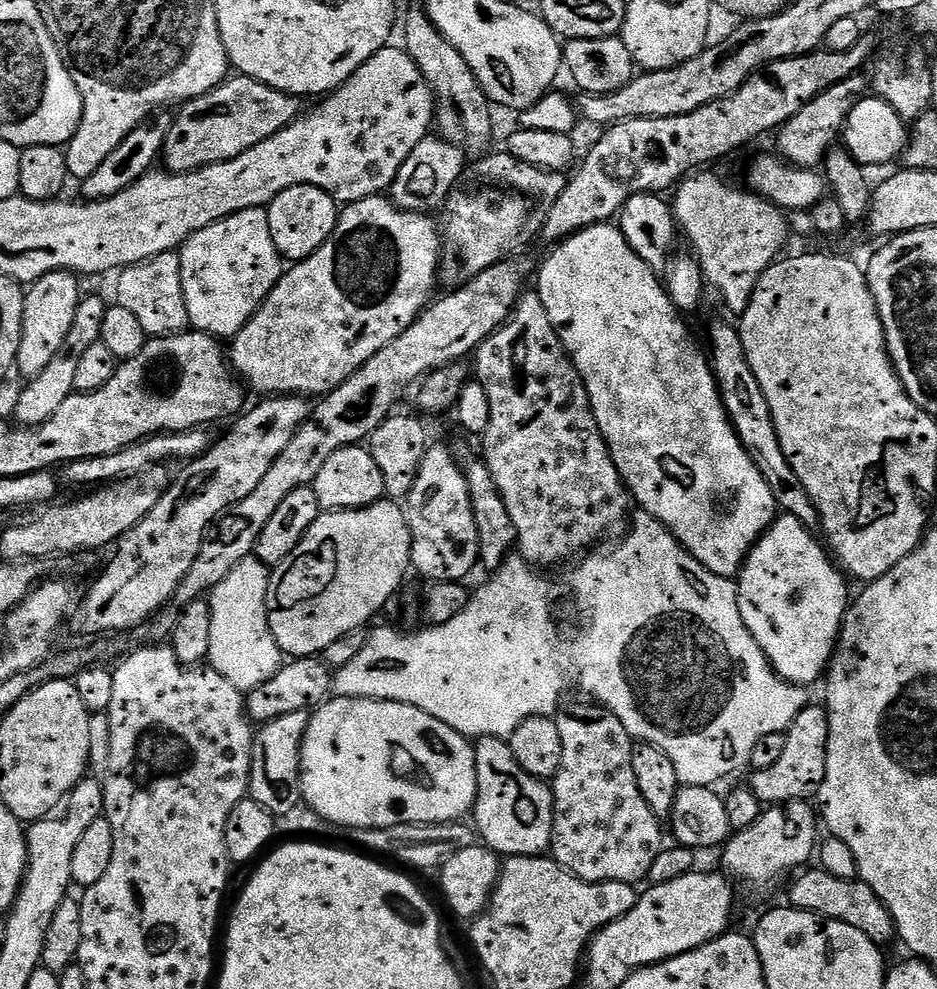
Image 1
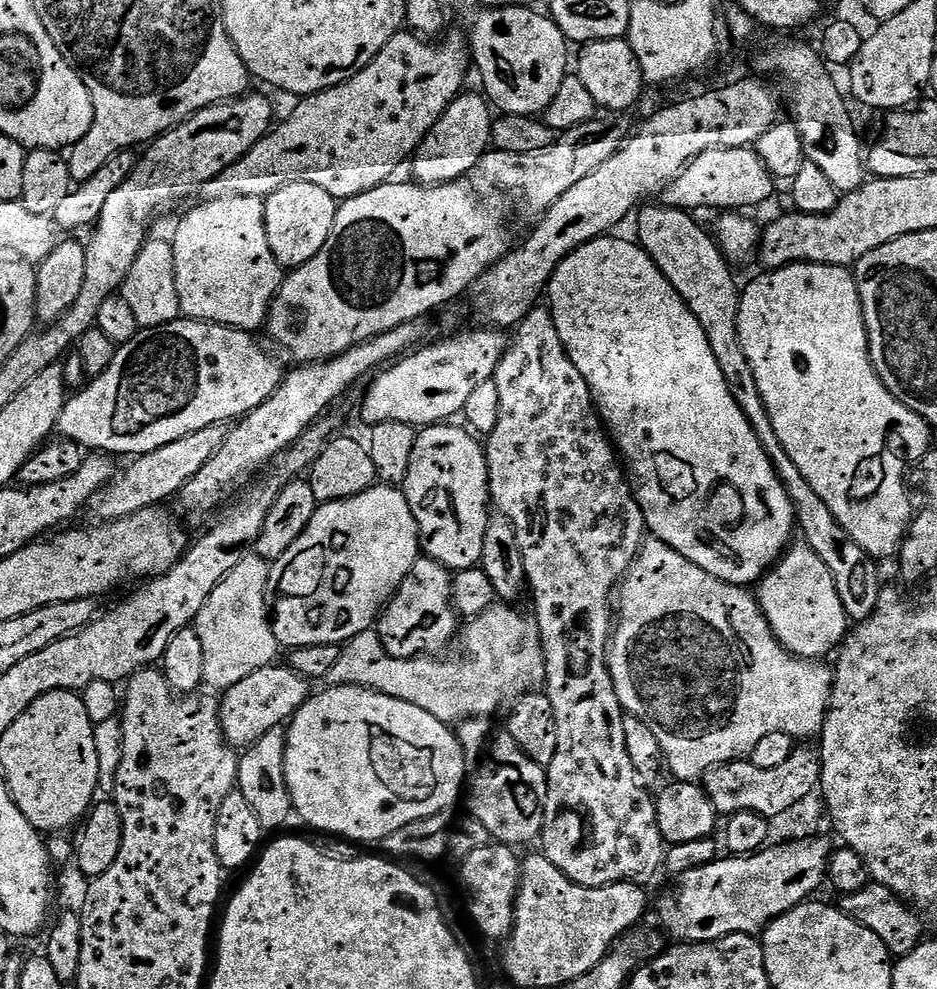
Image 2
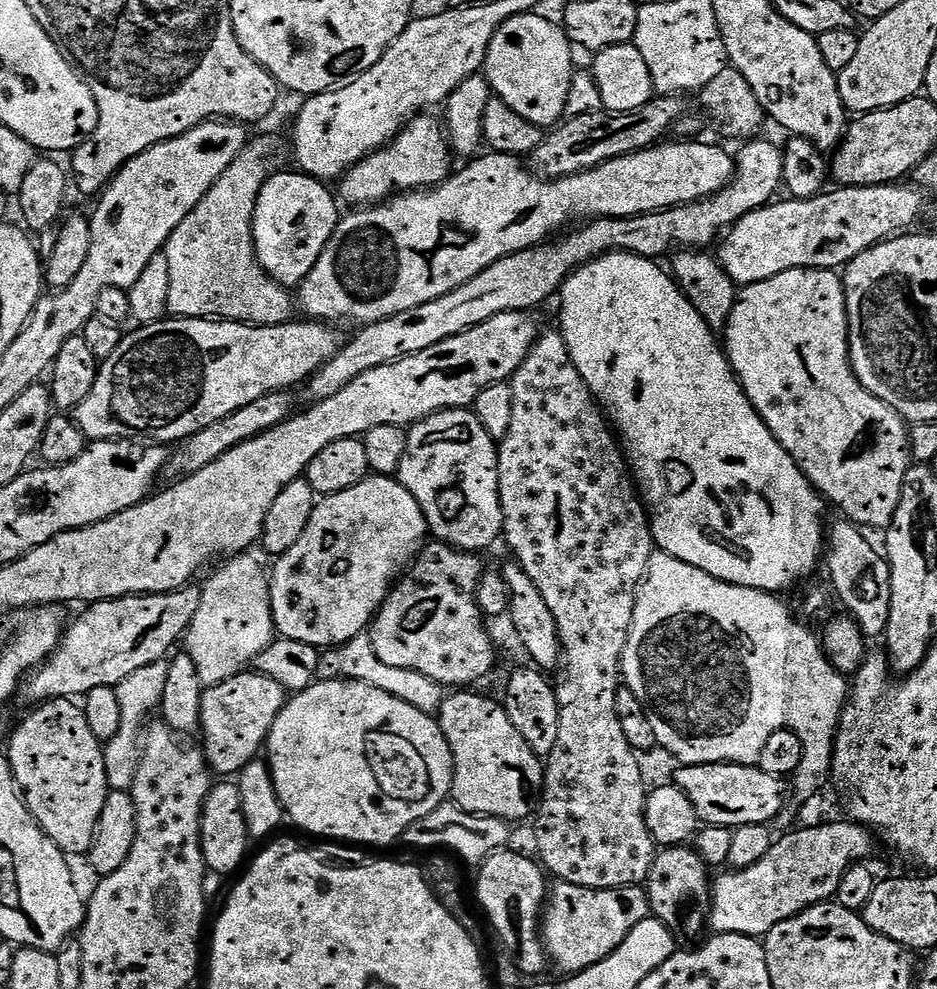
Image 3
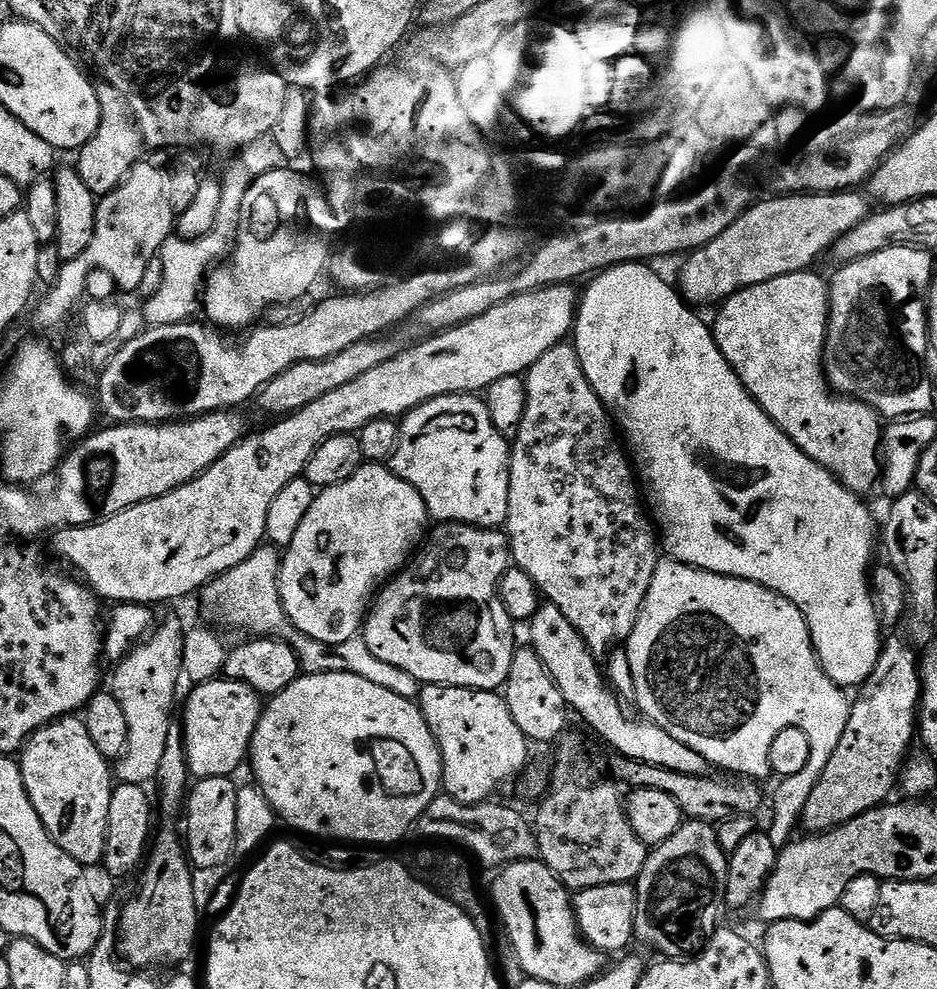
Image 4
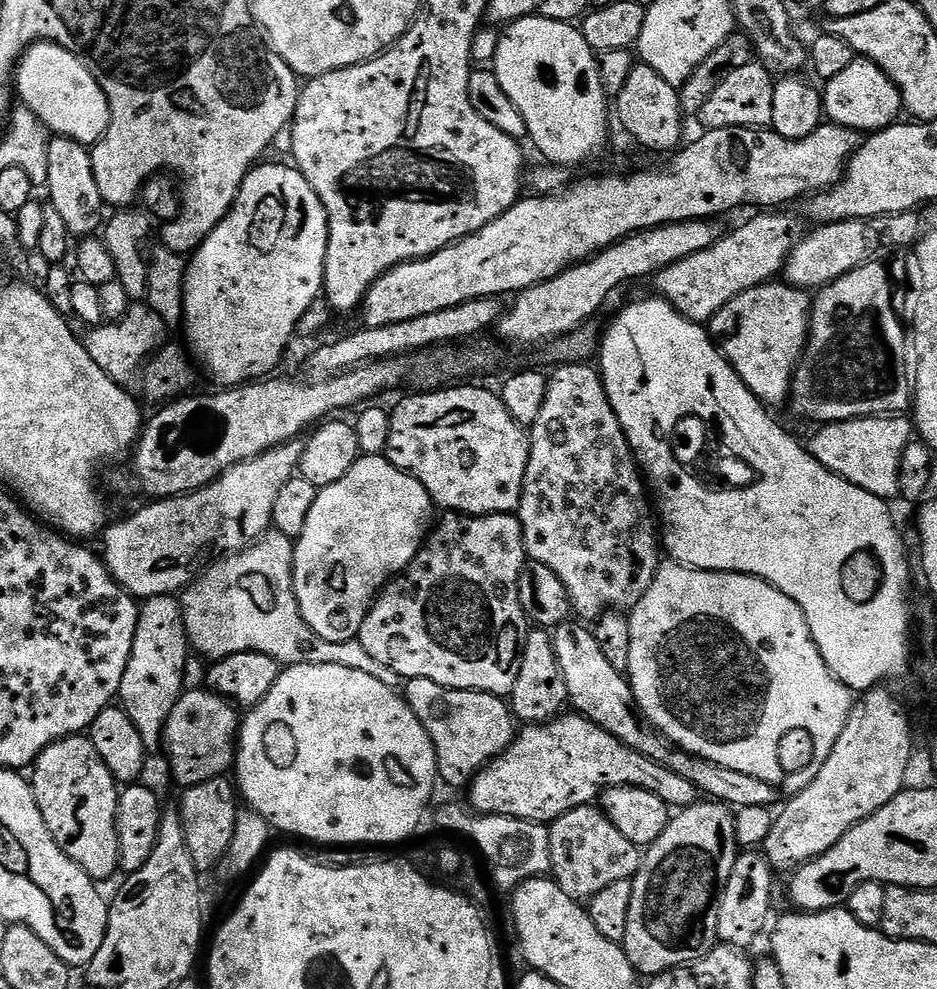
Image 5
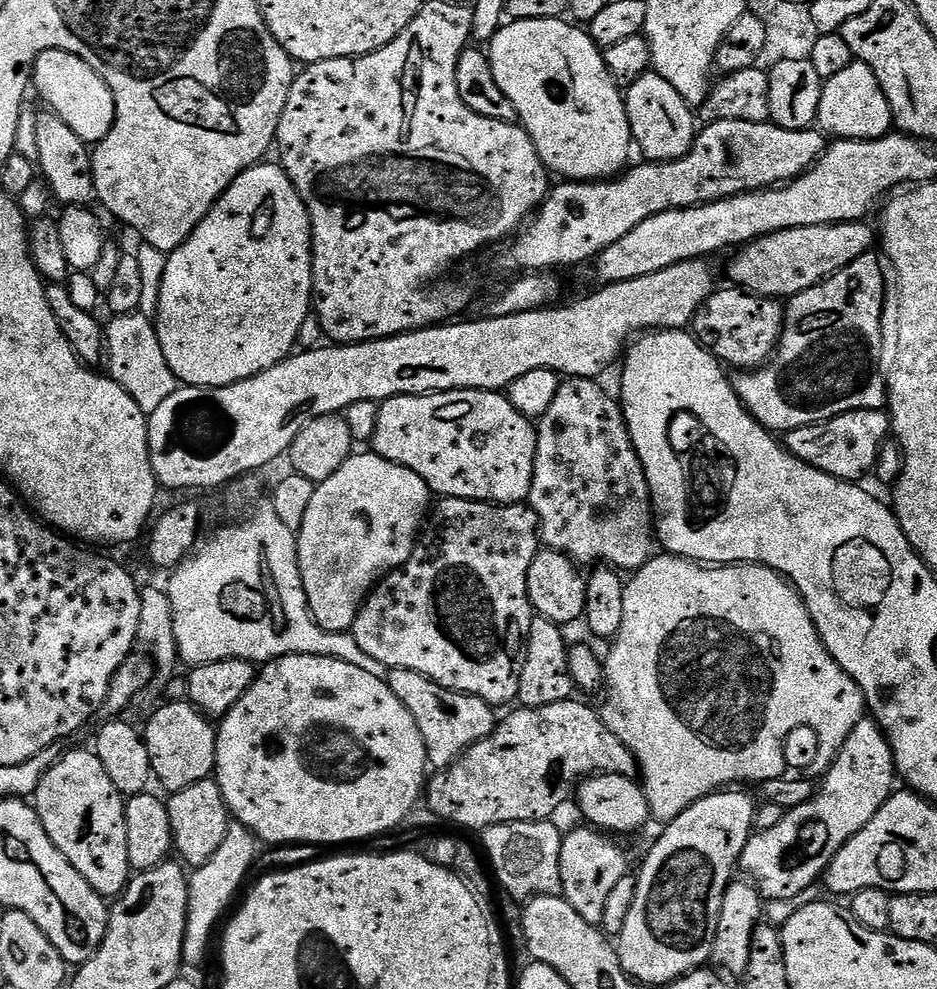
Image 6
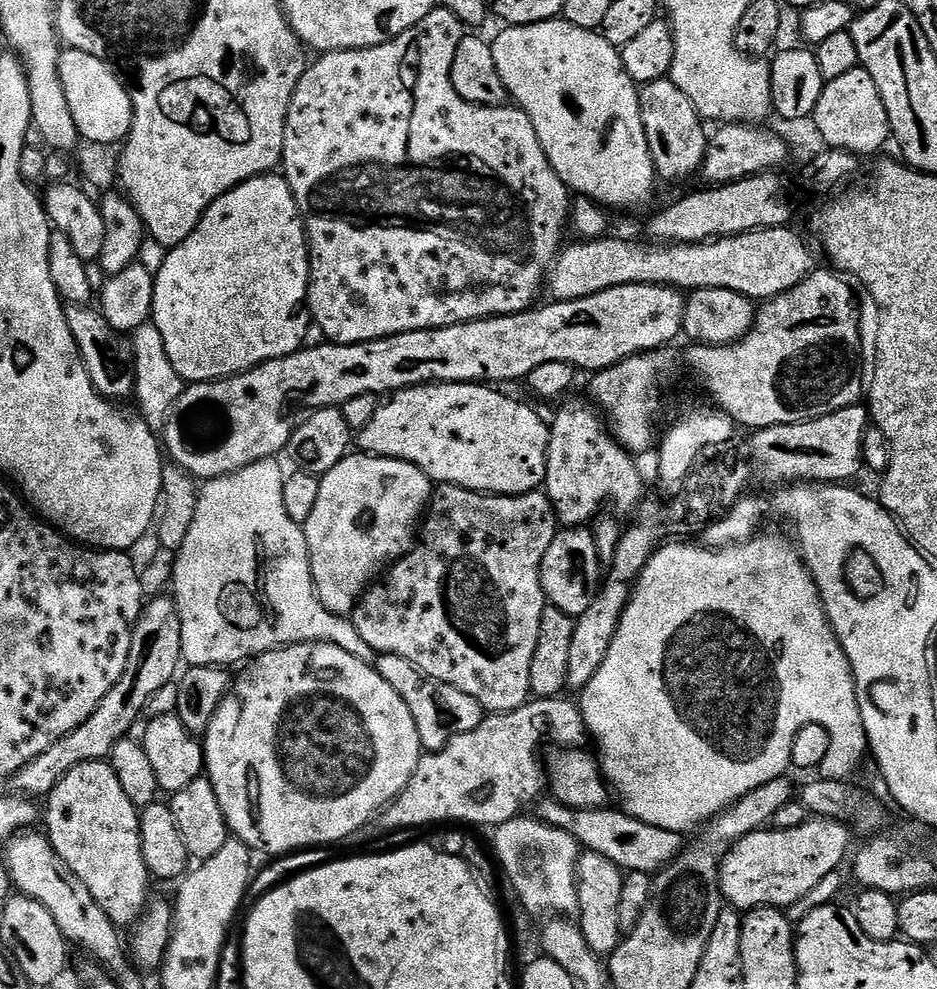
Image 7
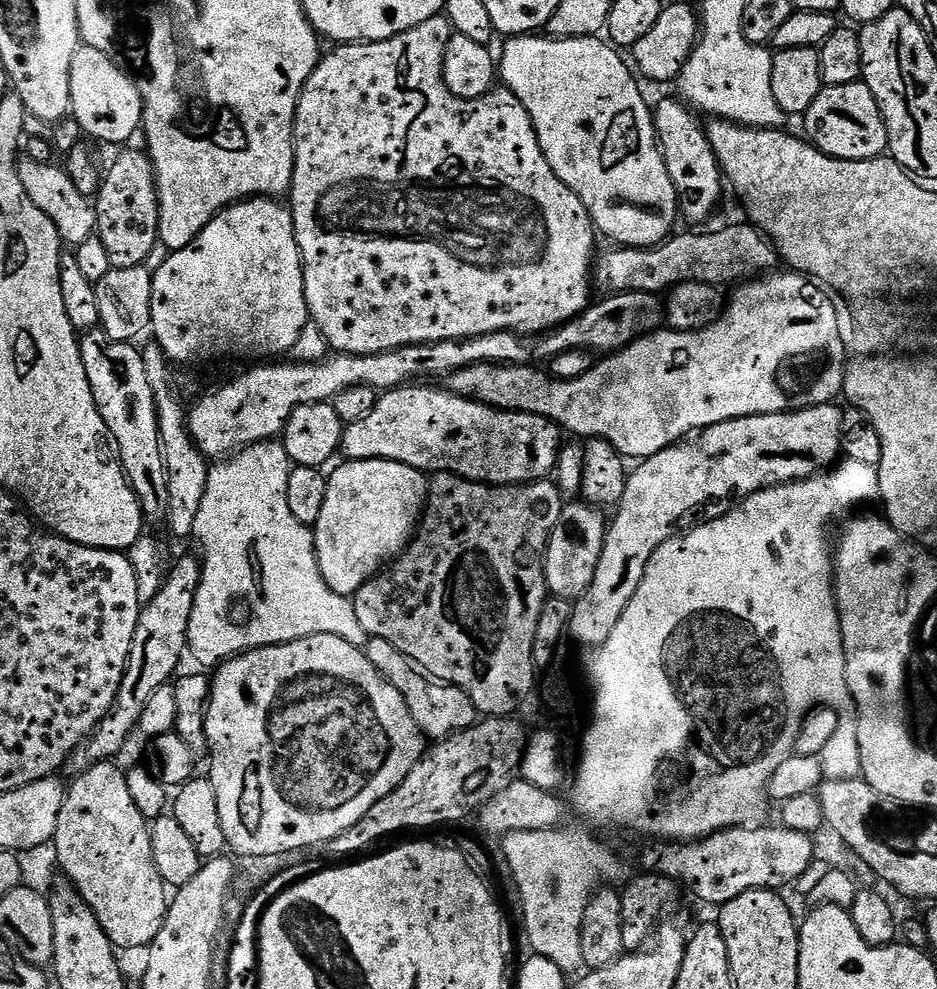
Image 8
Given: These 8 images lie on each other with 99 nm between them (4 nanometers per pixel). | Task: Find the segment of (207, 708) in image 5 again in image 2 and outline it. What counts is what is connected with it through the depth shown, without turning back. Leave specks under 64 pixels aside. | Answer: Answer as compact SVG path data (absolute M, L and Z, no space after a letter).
M273 662L256 670L219 697L220 725L224 737L237 750L248 748L258 742L262 734L270 734L270 730L287 725L294 713L307 702L310 695L308 688L310 681L283 663Z

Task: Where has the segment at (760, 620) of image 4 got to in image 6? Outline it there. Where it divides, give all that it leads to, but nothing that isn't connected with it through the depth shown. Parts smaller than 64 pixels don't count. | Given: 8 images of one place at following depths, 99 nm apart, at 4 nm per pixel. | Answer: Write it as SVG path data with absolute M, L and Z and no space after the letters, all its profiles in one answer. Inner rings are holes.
M667 554L653 555L652 559L647 560L641 568L635 569L631 573L632 581L629 579L624 586L624 597L622 598L622 630L616 635L615 640L611 641L610 647L612 648L608 652L608 660L603 661L602 667L604 669L604 680L606 681L606 688L608 684L608 705L602 708L602 715L606 726L614 734L618 734L618 738L622 738L622 742L629 750L636 755L636 762L638 765L639 775L644 775L642 779L642 787L646 794L646 802L648 803L648 811L653 821L660 820L659 822L667 822L678 818L678 814L682 814L682 810L686 810L694 802L698 802L703 796L711 796L713 792L717 790L727 789L729 786L744 786L747 780L756 780L755 782L763 782L765 780L773 780L779 776L784 776L786 772L786 765L784 762L784 742L781 737L787 735L791 730L796 730L799 726L809 726L819 740L819 750L817 761L813 763L807 770L807 777L812 780L821 779L825 773L828 772L830 766L837 758L842 746L845 745L847 738L850 736L850 731L854 730L855 726L860 720L864 718L866 712L866 705L864 702L864 695L861 692L861 688L856 682L844 670L836 665L834 658L826 650L826 646L820 641L820 635L818 630L814 626L814 622L810 618L810 614L806 610L804 605L804 599L799 596L784 579L780 573L776 572L773 568L768 567L767 564L729 564L727 566L705 566L695 560L683 560L681 556L670 556ZM780 711L789 712L788 716L792 720L788 720L782 726L776 719L780 716Z

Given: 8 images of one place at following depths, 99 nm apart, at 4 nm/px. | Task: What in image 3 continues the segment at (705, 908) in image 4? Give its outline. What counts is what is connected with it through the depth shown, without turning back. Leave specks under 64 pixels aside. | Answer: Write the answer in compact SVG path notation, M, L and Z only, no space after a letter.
M691 847L664 848L653 862L646 881L651 915L675 932L677 937L698 935L710 920L712 884L708 875L708 865Z

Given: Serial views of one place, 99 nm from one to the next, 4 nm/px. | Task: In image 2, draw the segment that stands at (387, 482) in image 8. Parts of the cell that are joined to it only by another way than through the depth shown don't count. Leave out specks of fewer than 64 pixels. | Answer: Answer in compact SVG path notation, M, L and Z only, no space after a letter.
M373 486L367 488L365 492L358 494L354 498L335 500L329 504L319 505L314 518L310 518L310 526L306 526L306 530L302 530L298 542L294 542L294 546L290 546L290 550L286 550L286 554L282 554L282 558L278 558L271 565L267 599L270 601L271 623L278 644L288 650L309 648L310 646L318 646L319 644L343 645L345 642L354 639L358 634L369 631L379 621L380 613L387 608L388 601L396 593L398 586L402 586L406 574L410 574L414 562L421 559L421 556L422 549L420 546L418 522L414 522L414 514L410 510L410 502L406 502L404 493L399 487Z

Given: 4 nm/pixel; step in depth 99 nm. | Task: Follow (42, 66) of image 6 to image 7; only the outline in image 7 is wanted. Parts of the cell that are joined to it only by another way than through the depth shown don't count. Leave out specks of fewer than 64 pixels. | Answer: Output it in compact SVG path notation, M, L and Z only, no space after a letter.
M65 47L60 54L58 74L62 90L66 94L66 102L70 102L74 126L78 126L80 135L85 141L119 145L128 139L128 132L132 129L132 98L113 65L106 63L102 58L94 58L94 54L86 54L86 50Z

